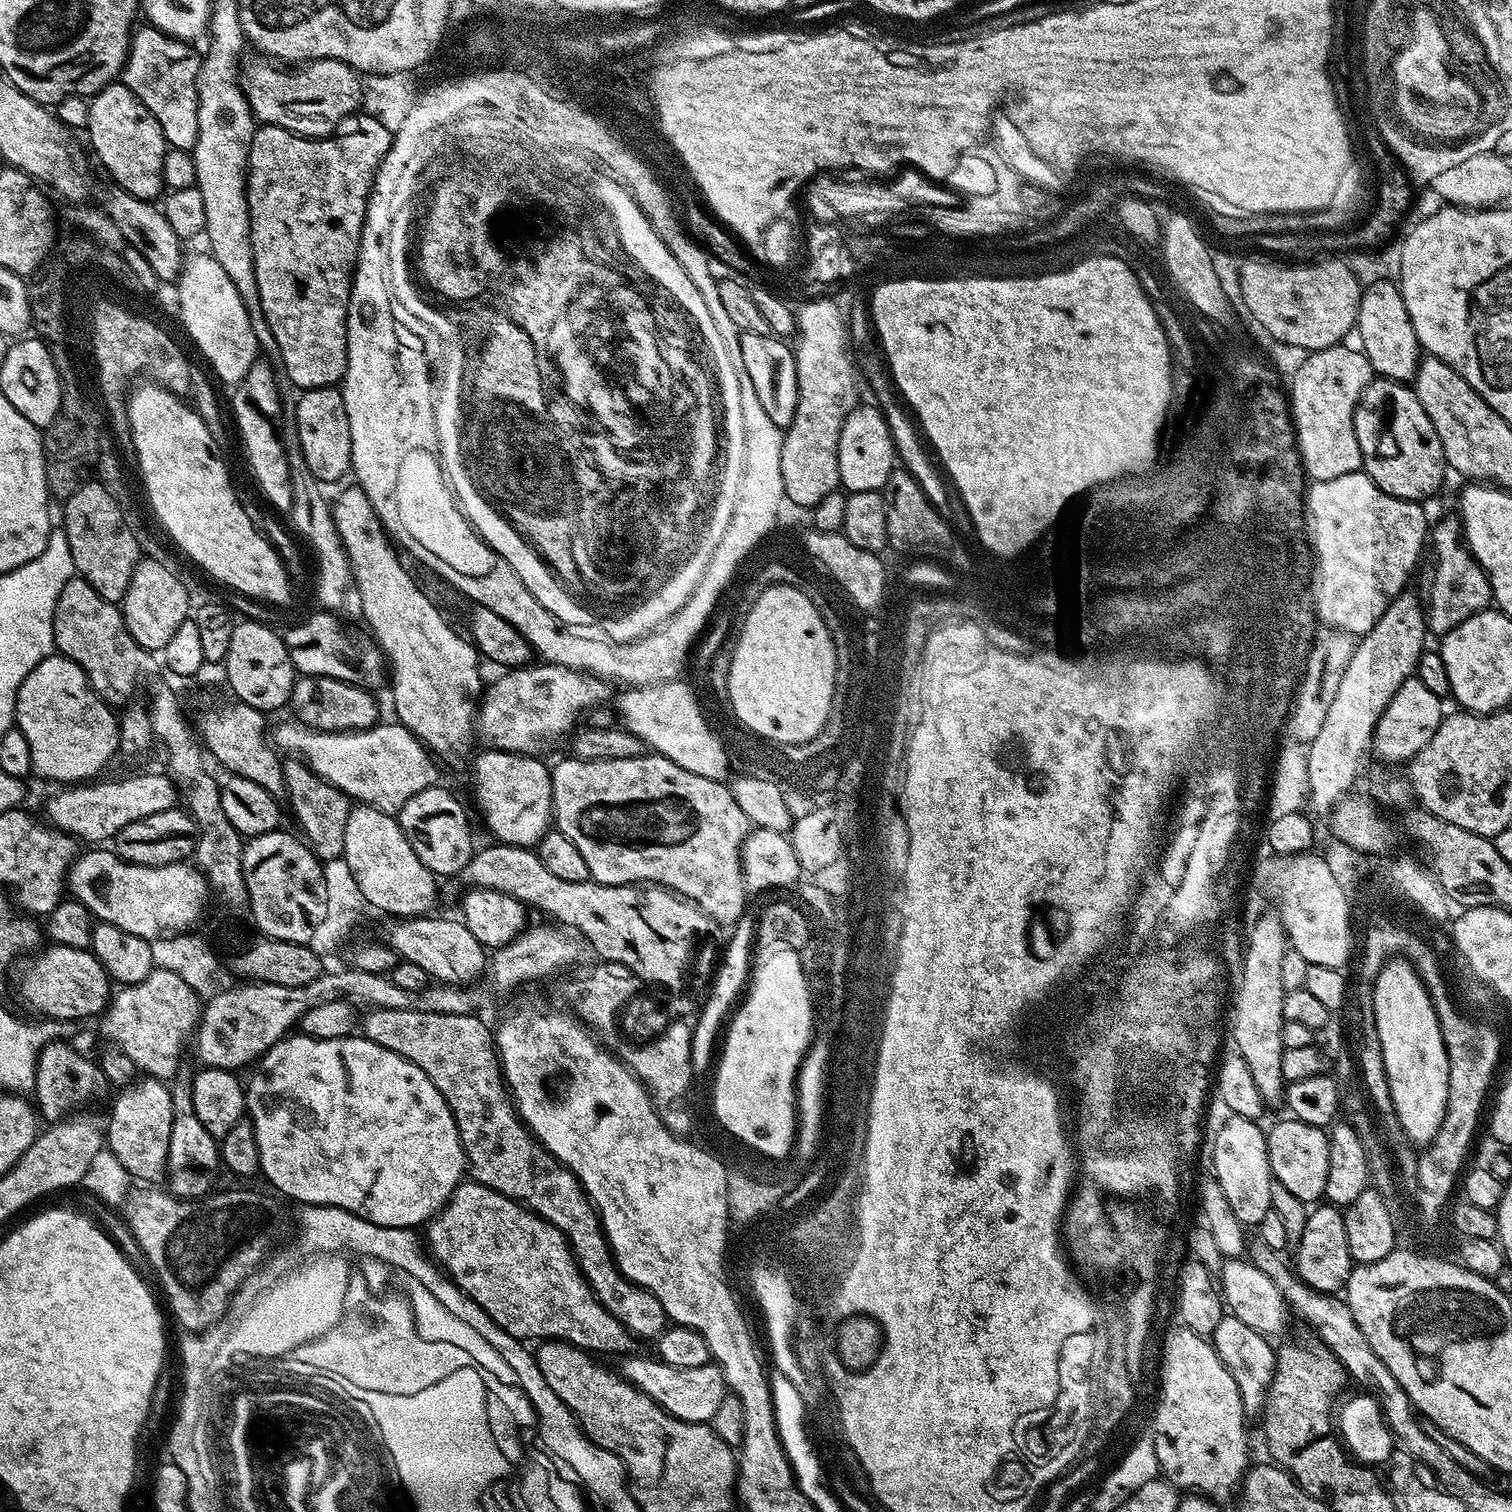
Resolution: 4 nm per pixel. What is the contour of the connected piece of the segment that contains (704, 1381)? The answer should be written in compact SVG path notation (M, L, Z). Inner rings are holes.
M624 1354L619 1357L620 1375L679 1420L695 1424L709 1423L714 1418L714 1414L718 1414L718 1406L722 1406L722 1398L729 1395L724 1371L715 1362L710 1362L706 1366L693 1366L690 1370L682 1370L651 1355L650 1357L636 1355Z

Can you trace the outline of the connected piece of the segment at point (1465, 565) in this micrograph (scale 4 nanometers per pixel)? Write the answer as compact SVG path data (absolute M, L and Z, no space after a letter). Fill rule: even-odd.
M1455 519L1440 520L1430 528L1430 556L1432 561L1424 572L1422 603L1428 622L1428 631L1443 638L1454 626L1466 622L1474 614L1485 611L1493 603L1488 575L1462 543L1462 532ZM1453 520L1453 521L1452 521Z

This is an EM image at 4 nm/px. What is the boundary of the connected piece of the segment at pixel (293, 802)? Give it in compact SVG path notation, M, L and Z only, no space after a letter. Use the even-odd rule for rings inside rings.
M299 758L285 759L283 766L286 801L288 800L297 822L300 823L298 832L304 843L321 862L343 857L350 797L330 782L323 780L313 768L308 767Z

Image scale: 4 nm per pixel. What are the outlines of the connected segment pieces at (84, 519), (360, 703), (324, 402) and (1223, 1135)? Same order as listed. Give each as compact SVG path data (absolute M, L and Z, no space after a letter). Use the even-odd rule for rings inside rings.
M85 482L63 501L62 527L70 542L70 554L74 558L76 575L81 576L102 598L119 605L130 586L130 578L142 559L135 531L124 525L124 516L103 483Z
M297 675L292 684L290 701L291 715L307 728L319 732L360 732L363 728L373 728L381 719L380 704L371 696L367 687L358 684L348 684L345 680L335 680L325 676Z
M339 387L305 388L297 398L297 430L300 443L299 459L310 466L310 474L329 486L352 471L350 450L350 418L346 418L346 402Z
M1229 1115L1228 1121L1216 1132L1212 1140L1212 1168L1216 1181L1222 1186L1222 1194L1226 1194L1226 1202L1230 1202L1230 1210L1234 1210L1234 1218L1245 1226L1257 1226L1267 1211L1272 1210L1270 1186L1272 1185L1272 1167L1268 1161L1268 1137L1265 1129L1254 1120L1241 1116Z

